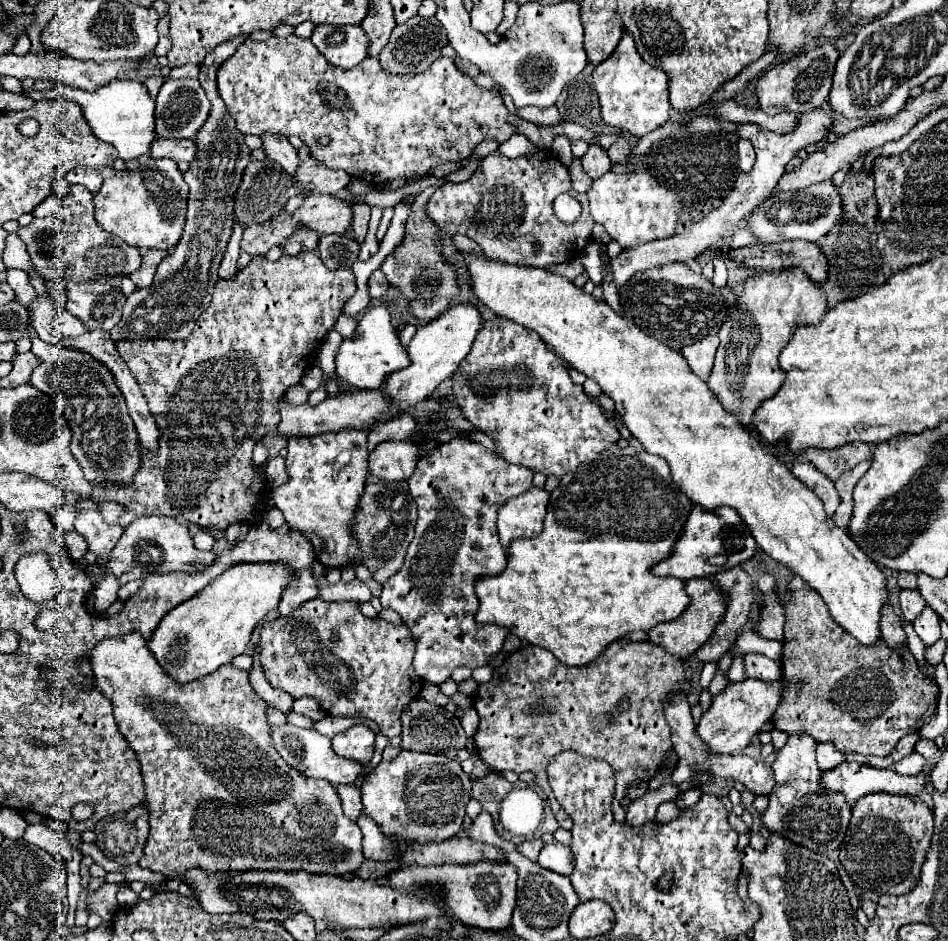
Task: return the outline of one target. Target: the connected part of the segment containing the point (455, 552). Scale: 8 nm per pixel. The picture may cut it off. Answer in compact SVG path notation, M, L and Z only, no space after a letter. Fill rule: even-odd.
M452 440L428 452L428 458L422 458L418 462L416 472L408 478L408 486L418 506L416 532L406 550L400 572L396 572L384 584L380 602L384 608L396 610L408 630L412 630L412 638L416 638L416 654L412 662L416 674L424 682L440 684L448 680L452 670L458 666L472 670L486 666L488 660L502 650L504 640L510 636L508 628L500 628L498 624L480 624L474 620L474 614L478 610L474 584L478 578L496 576L506 568L508 556L496 532L498 508L508 498L520 496L528 488L532 488L532 470L528 470L526 466L510 464L494 452L484 452L476 442Z

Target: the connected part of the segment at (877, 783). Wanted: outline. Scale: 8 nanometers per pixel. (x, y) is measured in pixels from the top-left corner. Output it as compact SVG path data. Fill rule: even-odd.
M842 762L838 768L824 772L822 782L828 790L838 790L846 796L848 804L872 792L908 794L914 796L924 786L924 774L900 776L892 770L878 770L872 766L860 766L856 762Z

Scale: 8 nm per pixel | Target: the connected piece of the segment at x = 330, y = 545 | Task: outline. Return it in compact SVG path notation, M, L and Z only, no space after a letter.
M358 430L298 436L288 442L286 472L288 482L272 490L274 506L284 514L290 530L304 534L326 568L346 568L362 564L360 546L352 534L354 512L368 478L368 434Z

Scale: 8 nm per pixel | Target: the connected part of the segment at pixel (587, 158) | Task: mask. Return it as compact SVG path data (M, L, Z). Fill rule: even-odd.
M590 146L588 148L588 152L582 156L582 166L592 180L600 178L602 174L610 172L610 168L612 168L606 150L600 148L600 146Z

